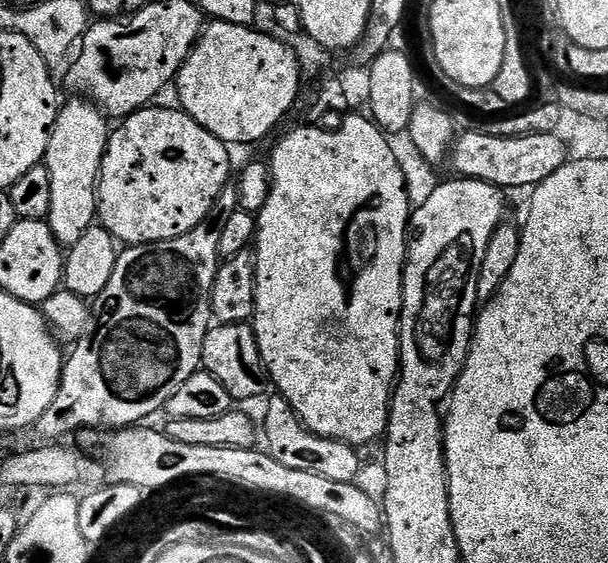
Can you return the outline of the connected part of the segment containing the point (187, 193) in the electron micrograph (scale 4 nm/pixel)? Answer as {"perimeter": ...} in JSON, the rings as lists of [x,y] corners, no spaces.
{"perimeter":[[[159,106],[134,111],[107,140],[99,174],[97,219],[123,245],[164,243],[189,233],[201,225],[230,180],[228,144],[197,125],[186,111]]]}

